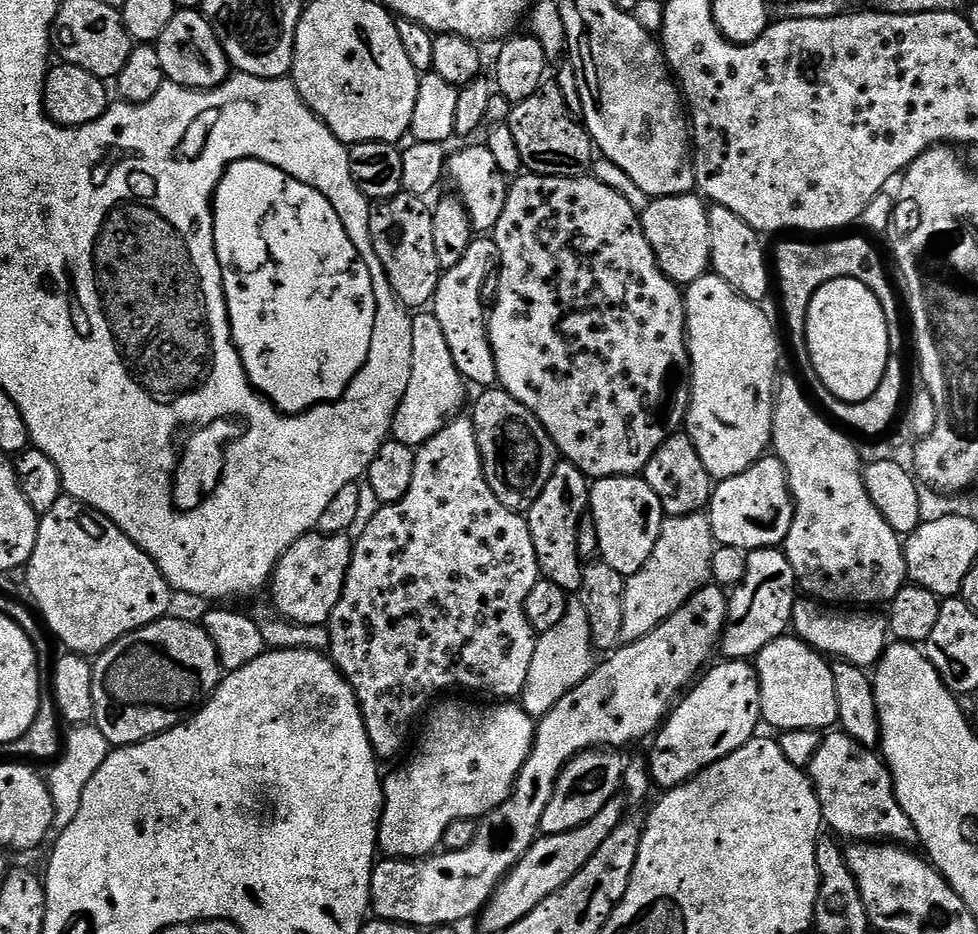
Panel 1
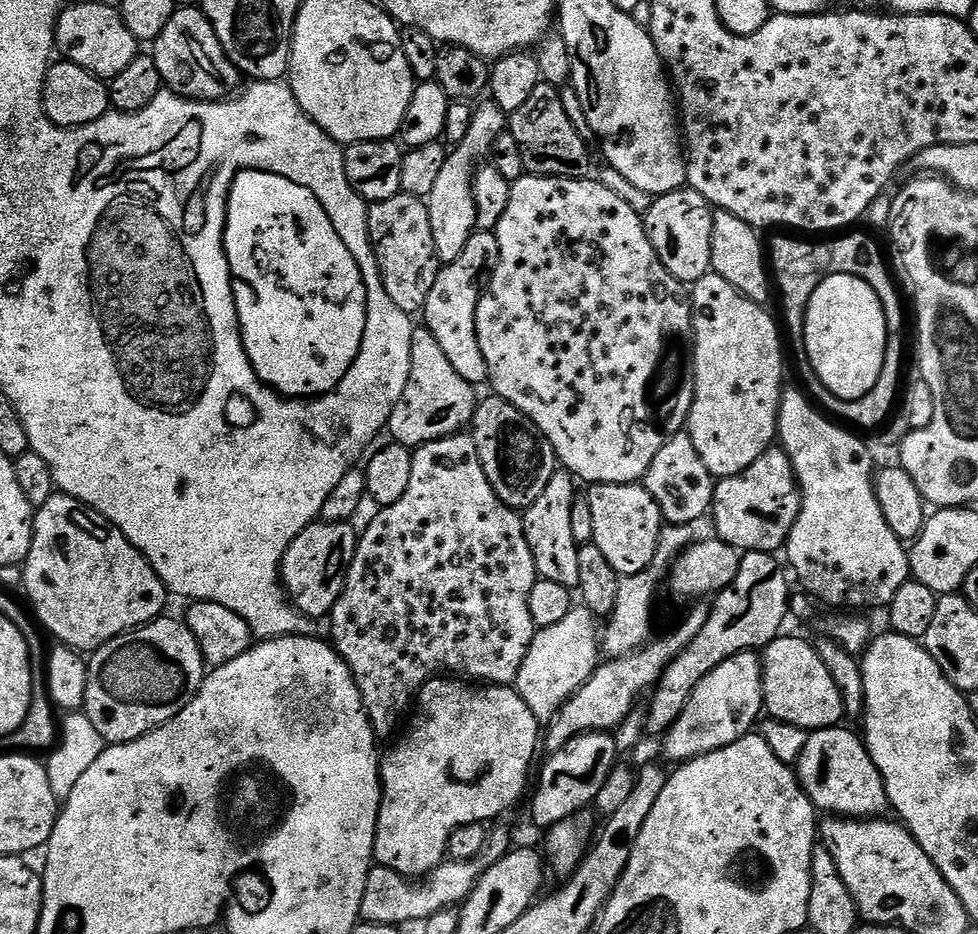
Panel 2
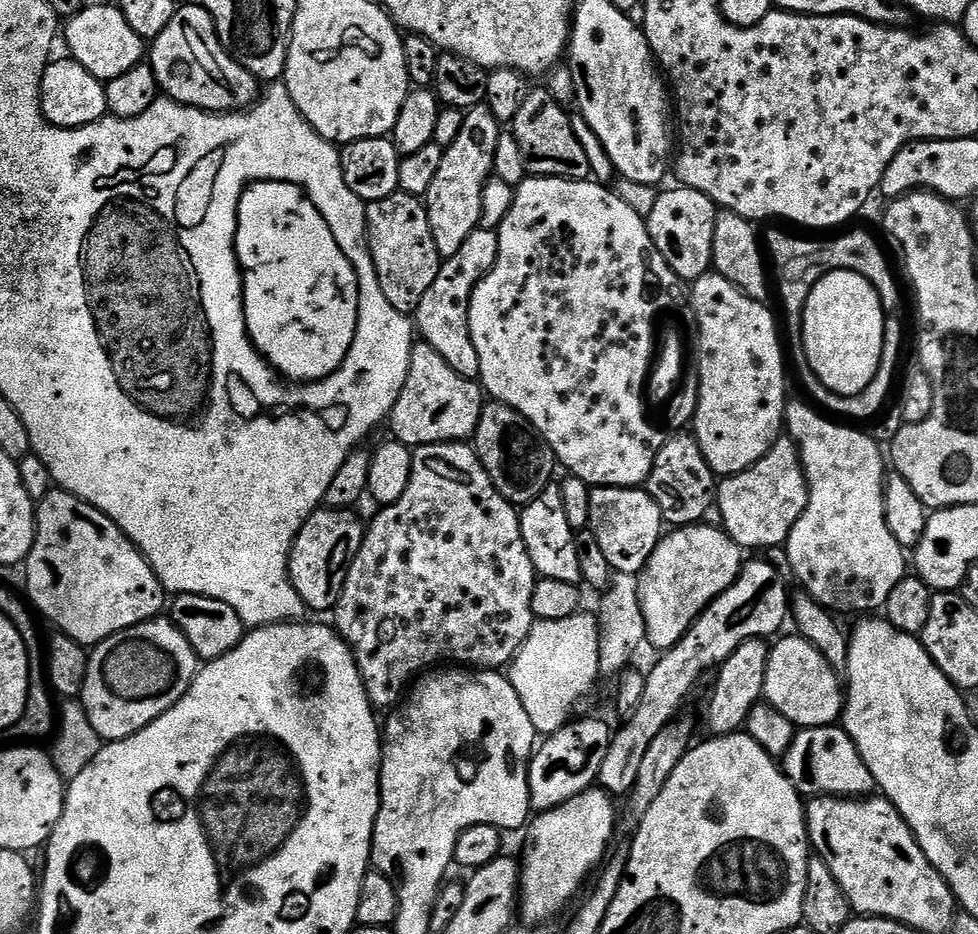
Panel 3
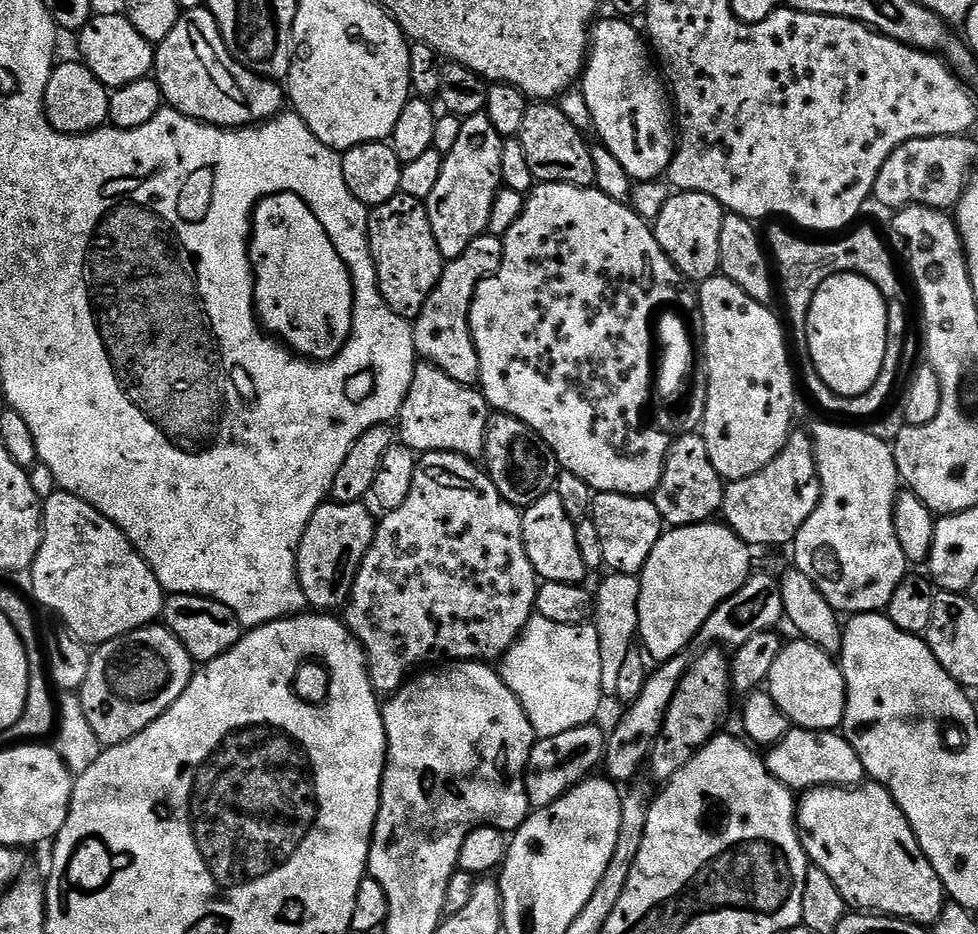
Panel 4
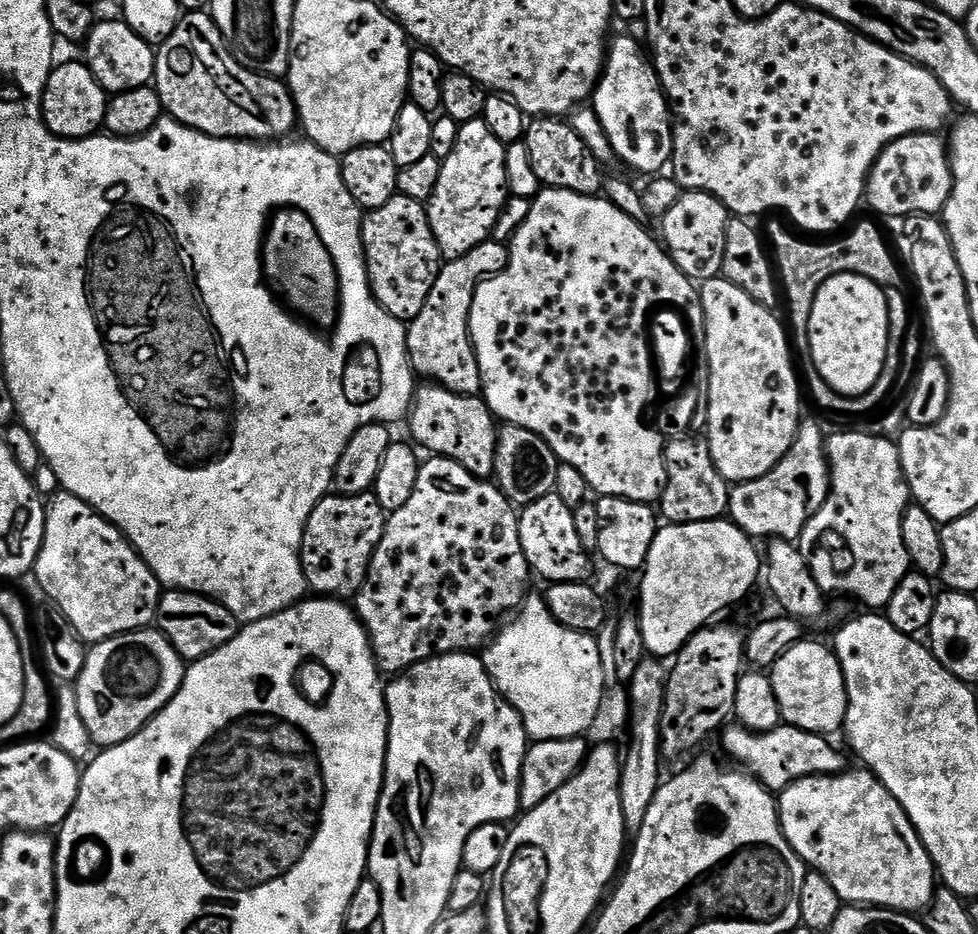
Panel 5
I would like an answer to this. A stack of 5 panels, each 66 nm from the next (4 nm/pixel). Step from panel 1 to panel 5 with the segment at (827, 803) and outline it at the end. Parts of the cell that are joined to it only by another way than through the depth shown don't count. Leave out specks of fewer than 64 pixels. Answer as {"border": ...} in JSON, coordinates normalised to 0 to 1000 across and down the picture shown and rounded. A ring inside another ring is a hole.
{"border":[[[802,773],[786,784],[768,784],[760,777],[744,777],[739,781],[740,801],[749,809],[758,823],[764,824],[778,835],[790,850],[807,844],[813,835],[825,831],[853,831],[864,825],[863,809],[850,797],[846,787],[825,784]]]}

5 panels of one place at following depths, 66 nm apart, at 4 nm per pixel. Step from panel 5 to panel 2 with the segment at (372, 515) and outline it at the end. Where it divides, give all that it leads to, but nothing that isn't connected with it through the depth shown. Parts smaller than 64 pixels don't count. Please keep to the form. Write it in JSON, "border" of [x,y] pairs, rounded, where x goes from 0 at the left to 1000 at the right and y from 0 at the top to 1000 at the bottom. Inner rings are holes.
{"border":[[[320,559],[290,590],[288,625],[303,651],[313,660],[331,662],[352,635],[352,624],[364,595],[366,570],[356,559]],[[329,560],[329,561],[327,561]],[[331,660],[331,661],[327,661]]]}

